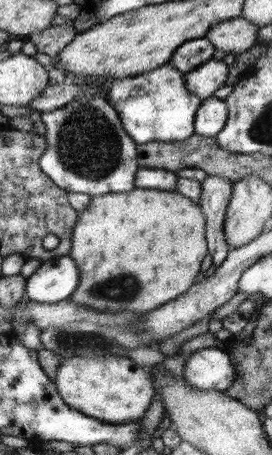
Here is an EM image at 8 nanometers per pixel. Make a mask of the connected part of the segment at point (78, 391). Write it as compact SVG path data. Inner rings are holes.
M128 356L64 358L58 365L54 383L60 396L72 408L113 425L135 423L142 419L156 391L148 370L136 365Z

